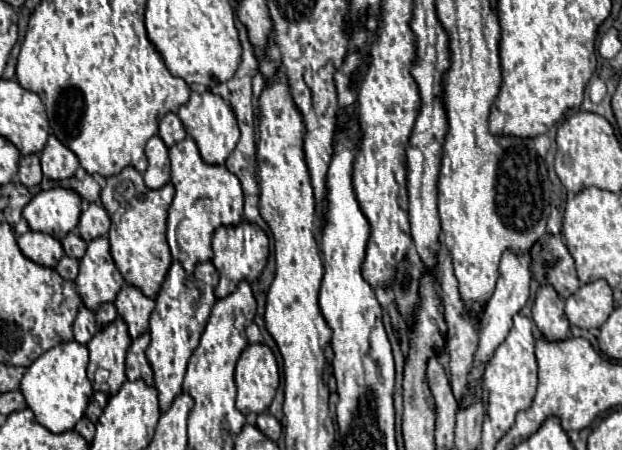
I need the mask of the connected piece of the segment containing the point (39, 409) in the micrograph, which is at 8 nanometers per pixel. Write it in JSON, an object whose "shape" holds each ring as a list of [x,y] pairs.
{"shape":[[[72,340],[46,350],[32,366],[26,368],[26,374],[22,376],[20,382],[20,390],[26,398],[28,408],[34,412],[38,424],[48,428],[50,432],[66,432],[76,426],[76,422],[84,416],[90,396],[94,394],[92,382],[86,376],[86,366],[88,366],[86,346]]]}

